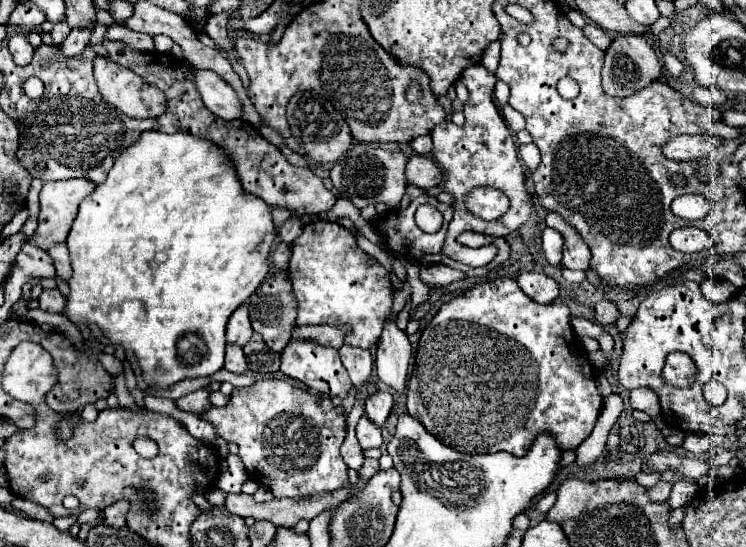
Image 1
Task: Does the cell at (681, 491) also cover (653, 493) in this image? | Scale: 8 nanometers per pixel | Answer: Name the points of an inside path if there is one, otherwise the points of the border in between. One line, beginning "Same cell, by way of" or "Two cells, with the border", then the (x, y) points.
Two cells, with the border (666, 503), (668, 501), (668, 498), (670, 497), (673, 483)

